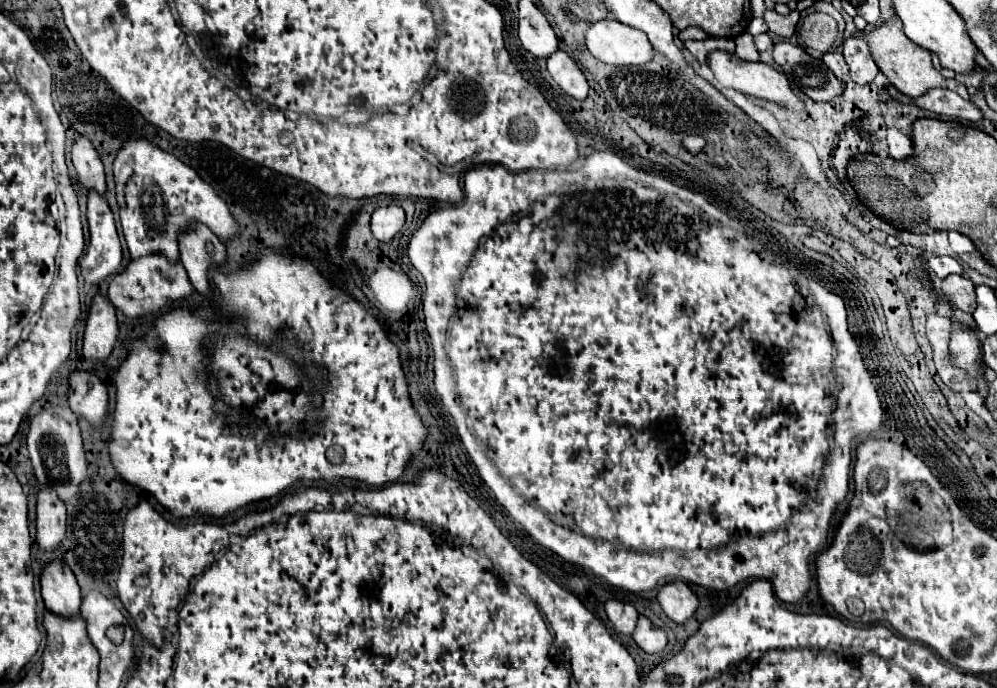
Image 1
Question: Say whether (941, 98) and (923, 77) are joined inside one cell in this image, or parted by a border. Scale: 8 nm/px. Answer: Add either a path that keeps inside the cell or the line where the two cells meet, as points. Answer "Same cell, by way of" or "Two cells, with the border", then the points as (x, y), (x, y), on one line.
Two cells, with the border (917, 100), (925, 96), (930, 89), (935, 88), (950, 89), (950, 91), (958, 93), (961, 97)

